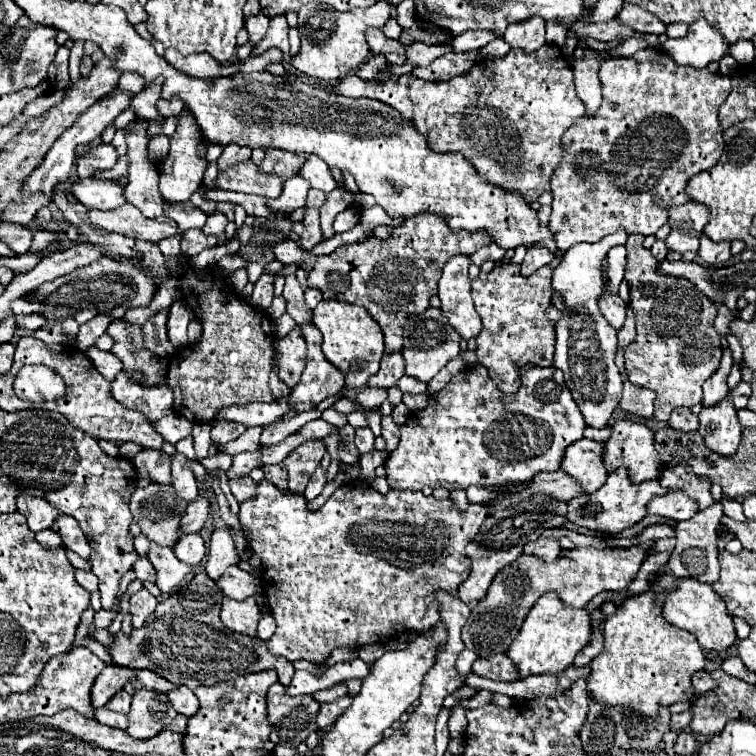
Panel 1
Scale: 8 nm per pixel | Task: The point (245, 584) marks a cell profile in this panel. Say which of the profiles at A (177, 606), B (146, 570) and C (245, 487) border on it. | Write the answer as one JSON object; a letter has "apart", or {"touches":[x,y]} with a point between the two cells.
{"A":{"touches":[219,588]},"B":"apart","C":"apart"}

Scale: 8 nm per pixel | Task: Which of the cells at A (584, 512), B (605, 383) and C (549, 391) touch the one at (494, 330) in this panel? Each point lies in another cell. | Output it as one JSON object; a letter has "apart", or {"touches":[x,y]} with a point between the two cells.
{"A":"apart","B":{"touches":[554,344]},"C":{"touches":[519,375]}}

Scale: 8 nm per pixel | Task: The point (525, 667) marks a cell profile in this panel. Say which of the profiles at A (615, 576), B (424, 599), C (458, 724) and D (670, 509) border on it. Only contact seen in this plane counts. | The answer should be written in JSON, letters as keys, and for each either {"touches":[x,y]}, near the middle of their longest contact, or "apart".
{"A":{"touches":[533,606]},"B":"apart","C":"apart","D":"apart"}

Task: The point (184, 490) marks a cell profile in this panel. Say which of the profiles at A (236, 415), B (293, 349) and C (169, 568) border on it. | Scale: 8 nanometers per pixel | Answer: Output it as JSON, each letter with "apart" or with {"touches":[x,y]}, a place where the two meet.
{"A":"apart","B":"apart","C":"apart"}

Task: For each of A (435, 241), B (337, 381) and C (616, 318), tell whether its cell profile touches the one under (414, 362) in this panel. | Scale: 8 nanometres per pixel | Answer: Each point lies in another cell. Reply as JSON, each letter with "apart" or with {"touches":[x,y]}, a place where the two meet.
{"A":{"touches":[405,323]},"B":"apart","C":"apart"}

